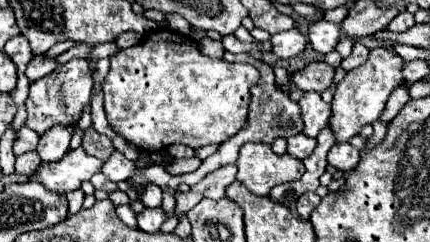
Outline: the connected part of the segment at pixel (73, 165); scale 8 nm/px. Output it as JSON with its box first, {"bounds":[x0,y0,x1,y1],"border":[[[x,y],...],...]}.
{"bounds":[30,148,102,192],"border":[[[84,148],[68,150],[60,162],[40,164],[34,176],[30,180],[38,180],[52,192],[72,192],[82,186],[82,182],[90,180],[96,172],[100,172],[102,160],[90,156],[84,152]]]}

